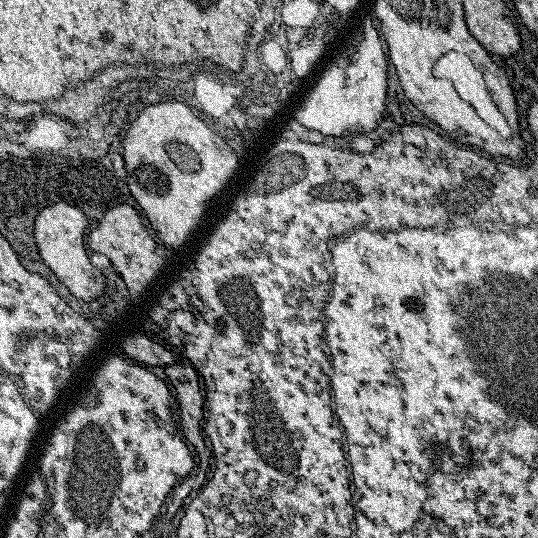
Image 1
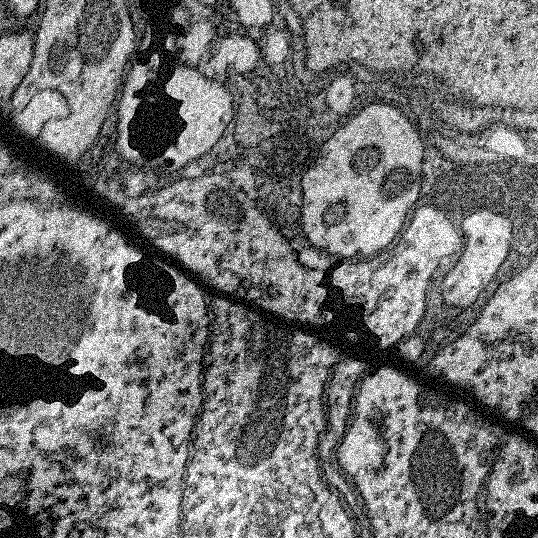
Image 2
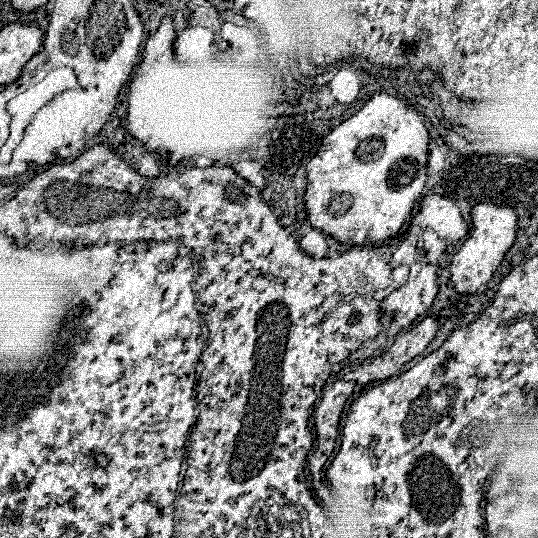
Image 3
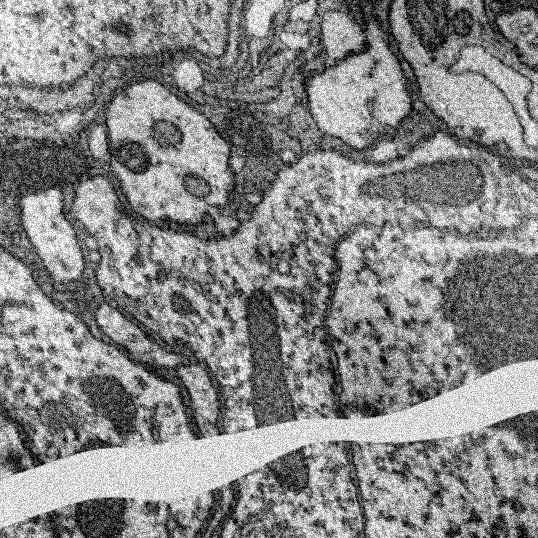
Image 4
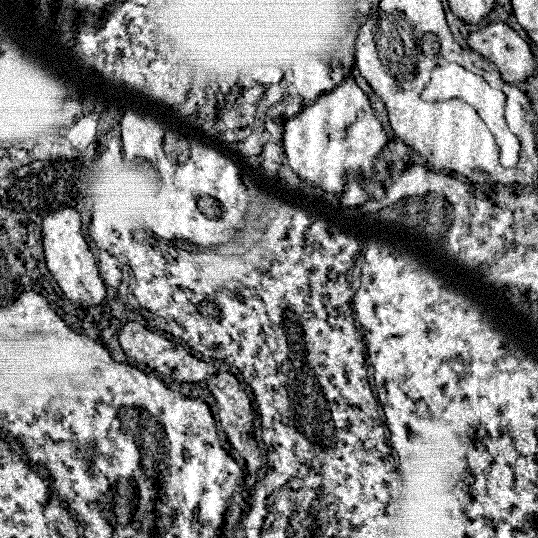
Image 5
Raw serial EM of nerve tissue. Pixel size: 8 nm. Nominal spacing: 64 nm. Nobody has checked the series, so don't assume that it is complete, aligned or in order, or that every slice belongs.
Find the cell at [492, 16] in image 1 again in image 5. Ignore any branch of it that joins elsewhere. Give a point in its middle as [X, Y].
[498, 43]

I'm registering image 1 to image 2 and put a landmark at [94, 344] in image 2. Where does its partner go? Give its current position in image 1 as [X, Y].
[441, 351]

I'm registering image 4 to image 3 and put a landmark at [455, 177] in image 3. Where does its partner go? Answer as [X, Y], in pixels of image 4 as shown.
[78, 158]

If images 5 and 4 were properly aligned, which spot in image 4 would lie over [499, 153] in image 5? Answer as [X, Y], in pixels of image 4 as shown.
[526, 136]

